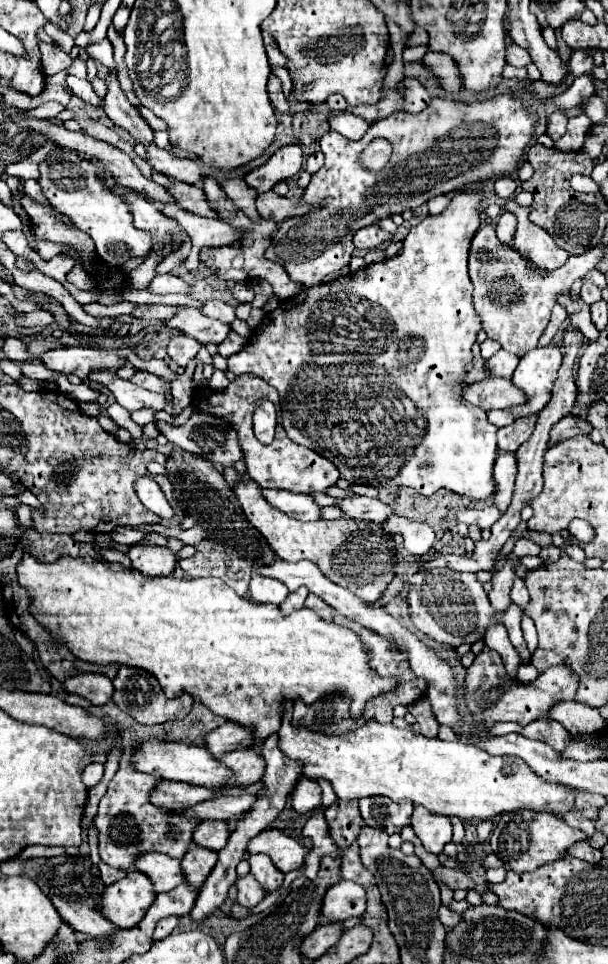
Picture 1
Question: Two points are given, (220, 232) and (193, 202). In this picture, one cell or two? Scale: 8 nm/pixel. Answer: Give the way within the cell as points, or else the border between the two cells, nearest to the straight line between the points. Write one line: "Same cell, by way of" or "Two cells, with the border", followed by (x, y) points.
Two cells, with the border (176, 204), (178, 204), (178, 206), (183, 211), (188, 211), (190, 214), (200, 215), (201, 217), (208, 218), (215, 217)

